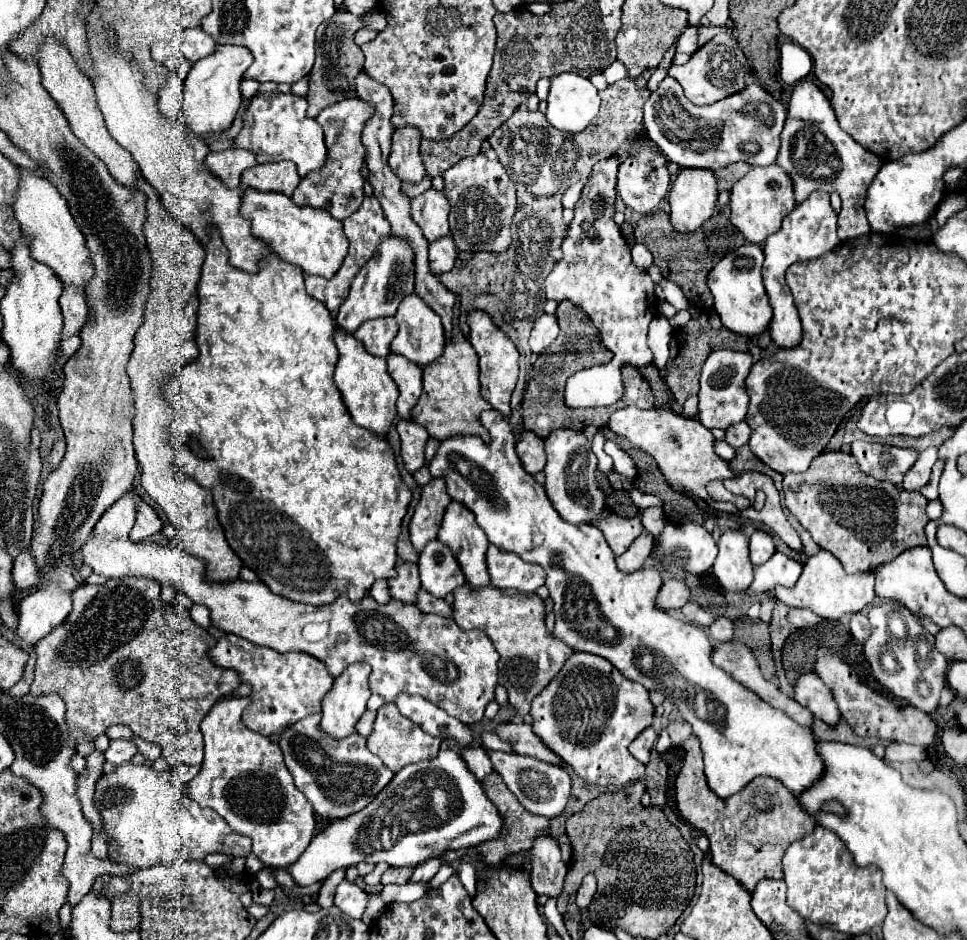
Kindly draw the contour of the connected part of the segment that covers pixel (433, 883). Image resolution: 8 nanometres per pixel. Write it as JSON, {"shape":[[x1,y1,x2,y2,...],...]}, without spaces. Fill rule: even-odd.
{"shape":[[443,865,443,867,435,873,435,877,431,877,429,887,439,887,439,885,443,885,451,875,455,875,455,869,453,869,451,865]]}

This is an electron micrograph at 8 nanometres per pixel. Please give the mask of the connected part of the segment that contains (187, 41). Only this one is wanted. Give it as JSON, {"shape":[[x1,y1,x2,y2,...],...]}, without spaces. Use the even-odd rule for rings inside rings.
{"shape":[[201,27,197,29,187,29,181,39,181,51,183,55,195,63,207,55,211,55,217,49,217,43,213,37,209,37]]}

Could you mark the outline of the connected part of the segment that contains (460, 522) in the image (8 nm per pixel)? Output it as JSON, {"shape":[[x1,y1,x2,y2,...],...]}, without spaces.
{"shape":[[453,501,453,503,447,507,437,539,439,539,441,543,445,543,445,545,453,551,455,559,457,559,459,565,461,565,461,571,465,573,465,581,467,581,467,585,469,585,471,589,481,589,481,587,491,585,491,583,489,583,489,573,485,571,485,551,487,551,487,547,489,547,489,541,487,541,487,537,485,537,485,531,477,525,475,515,473,515,463,503]]}

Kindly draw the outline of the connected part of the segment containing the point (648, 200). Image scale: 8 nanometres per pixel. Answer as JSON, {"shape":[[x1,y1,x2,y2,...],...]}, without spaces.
{"shape":[[643,147,643,149,635,151,633,155,629,155,619,165,619,181,617,181,617,191,623,199,623,203,641,215,657,211,659,203,663,201,663,197,667,195,669,185,671,185,671,173,667,169,667,163,669,163,669,159,663,153,657,153,649,147]]}

